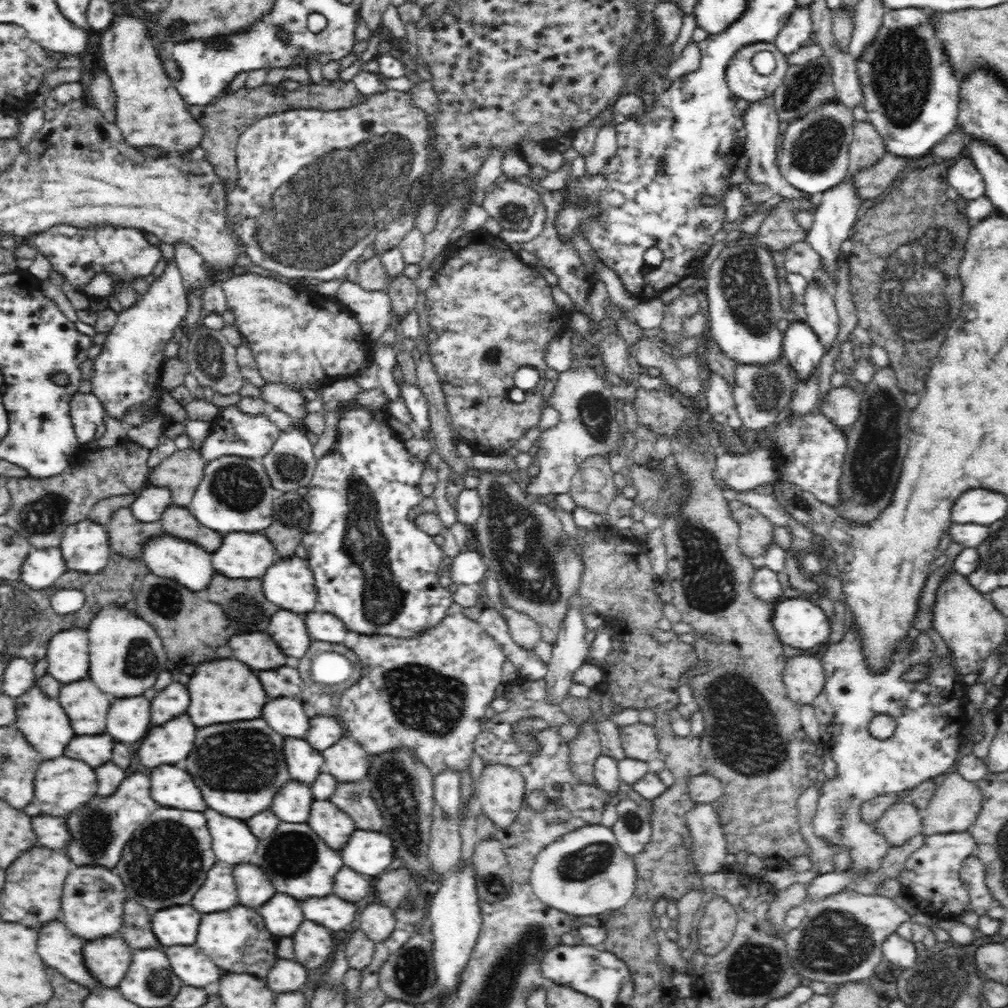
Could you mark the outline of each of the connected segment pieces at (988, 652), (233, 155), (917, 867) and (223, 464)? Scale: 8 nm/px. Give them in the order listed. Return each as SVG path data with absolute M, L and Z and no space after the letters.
M951 573L946 577L936 592L934 612L933 629L948 647L952 672L961 676L978 674L1006 638L1005 617L967 583L964 575Z
M322 75L319 79L311 78L310 82L297 82L297 85L286 87L284 81L278 84L262 83L261 85L244 85L234 91L226 85L222 94L205 105L191 105L191 113L206 127L207 136L201 145L206 150L206 158L212 162L216 171L229 183L236 184L239 177L237 166L236 140L256 118L276 111L290 110L293 107L321 107L324 109L352 108L368 102L369 96L362 94L352 80L328 78Z
M970 831L936 833L925 838L923 845L907 858L898 879L918 902L920 910L935 914L936 918L956 917L969 907L969 897L959 877L963 860L976 853L976 841Z
M222 456L208 461L202 482L195 490L190 510L196 518L222 534L228 532L264 533L274 520L274 498L281 492L273 487L270 475L261 459L240 456Z

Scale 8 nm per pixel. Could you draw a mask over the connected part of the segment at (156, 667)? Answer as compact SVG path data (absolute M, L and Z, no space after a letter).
M108 606L92 619L89 638L90 678L98 688L116 698L134 698L150 690L164 672L163 645L154 630L134 611Z

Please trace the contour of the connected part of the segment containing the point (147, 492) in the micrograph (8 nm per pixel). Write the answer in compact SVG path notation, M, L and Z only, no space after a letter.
M148 485L137 494L131 509L136 518L144 522L160 520L162 512L173 505L172 493L167 488Z

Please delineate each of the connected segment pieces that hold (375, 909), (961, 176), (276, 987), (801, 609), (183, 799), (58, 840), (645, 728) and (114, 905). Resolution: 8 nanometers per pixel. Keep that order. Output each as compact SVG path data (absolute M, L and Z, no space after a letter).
M381 904L368 905L359 915L356 928L375 944L384 942L395 931L397 918Z
M963 156L957 160L948 172L947 181L964 200L974 201L985 194L984 181L971 158Z
M280 960L278 966L272 968L272 974L268 973L264 981L270 990L278 994L292 994L292 992L298 992L306 984L307 970L300 963Z
M808 597L783 599L775 604L773 616L782 644L794 649L819 648L832 634L832 620Z
M158 766L150 772L152 797L162 806L176 806L184 810L206 810L206 800L194 778L178 766Z
M40 814L32 818L32 826L38 834L39 846L58 848L65 853L72 846L74 835L66 819Z
M638 721L635 724L624 724L624 726L616 723L615 726L627 758L647 762L658 755L660 739L655 725Z
M102 864L75 865L68 873L63 888L62 912L64 922L76 936L84 941L95 941L104 936L119 935L124 926L124 904L128 892L123 878L114 868Z

